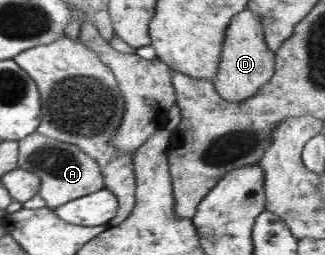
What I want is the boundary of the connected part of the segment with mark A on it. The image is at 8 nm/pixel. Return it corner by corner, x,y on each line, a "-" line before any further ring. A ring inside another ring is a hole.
36,131
19,141
17,166
40,178
39,194
46,202
46,207
52,210
70,202
70,200
105,188
104,176
98,163
81,148
51,139

